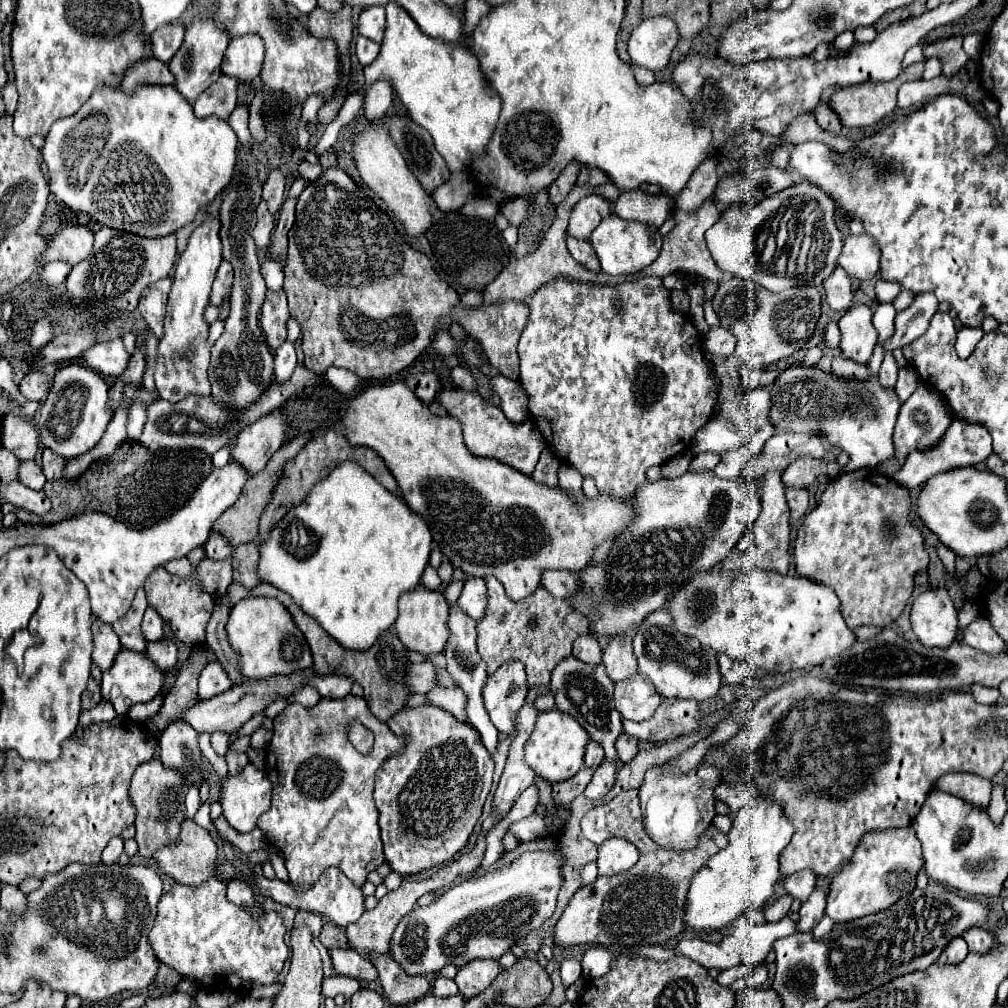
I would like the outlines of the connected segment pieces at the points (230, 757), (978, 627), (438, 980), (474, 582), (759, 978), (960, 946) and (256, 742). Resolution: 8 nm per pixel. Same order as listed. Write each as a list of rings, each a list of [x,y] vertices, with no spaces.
[[[233,732],[233,734],[231,734],[231,738],[229,738],[229,754],[225,756],[225,760],[227,760],[227,766],[231,774],[238,774],[249,762],[245,754],[237,754],[237,752],[231,752],[231,744],[235,742],[235,738],[237,738],[237,734]]]
[[[983,616],[967,626],[967,630],[961,636],[961,642],[965,642],[971,648],[977,648],[981,652],[987,652],[987,654],[1007,652],[1007,644],[999,638],[999,634],[993,630],[991,622],[987,622],[987,618],[983,618]]]
[[[441,974],[435,976],[435,980],[433,980],[433,994],[437,998],[449,998],[449,996],[455,996],[457,992],[459,992],[457,984],[451,978],[445,978]]]
[[[467,578],[465,588],[459,596],[459,606],[475,620],[483,618],[487,610],[487,586],[483,578]]]
[[[765,965],[757,966],[749,976],[745,976],[743,979],[735,981],[730,988],[733,991],[743,990],[745,988],[757,988],[761,986],[765,980],[767,980],[768,971]]]
[[[963,936],[959,938],[953,938],[947,948],[941,952],[941,958],[939,958],[939,964],[959,964],[965,956],[967,956],[967,942],[963,940]]]
[[[261,726],[261,728],[251,736],[251,744],[253,744],[255,748],[265,748],[265,746],[271,742],[271,736],[273,736],[273,730]]]

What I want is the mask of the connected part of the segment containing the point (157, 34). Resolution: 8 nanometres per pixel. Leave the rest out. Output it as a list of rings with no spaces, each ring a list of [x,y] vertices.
[[[167,24],[161,26],[159,30],[155,30],[151,34],[151,42],[153,42],[153,56],[161,62],[169,62],[175,52],[179,50],[183,36],[185,36],[185,26],[183,24]]]

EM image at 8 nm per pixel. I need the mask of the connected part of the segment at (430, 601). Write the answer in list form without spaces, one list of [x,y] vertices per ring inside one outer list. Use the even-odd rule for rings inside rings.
[[[423,584],[415,586],[415,590],[409,590],[399,598],[399,618],[395,622],[397,636],[409,650],[415,650],[427,656],[439,654],[445,648],[445,642],[449,638],[447,616],[449,616],[449,604],[441,592],[429,590]]]

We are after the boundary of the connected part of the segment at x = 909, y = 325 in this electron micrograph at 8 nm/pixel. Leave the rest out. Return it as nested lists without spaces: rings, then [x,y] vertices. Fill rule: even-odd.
[[[917,294],[913,304],[897,314],[895,334],[887,342],[883,342],[883,350],[893,352],[895,348],[903,348],[905,344],[925,334],[931,316],[937,312],[937,306],[939,300],[935,298],[935,294]]]

